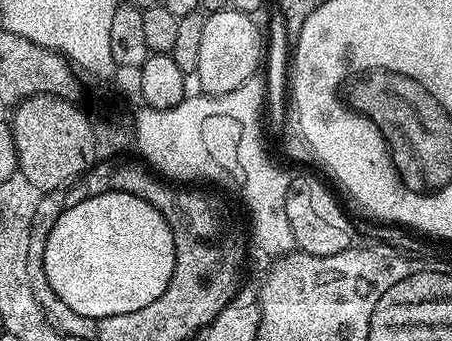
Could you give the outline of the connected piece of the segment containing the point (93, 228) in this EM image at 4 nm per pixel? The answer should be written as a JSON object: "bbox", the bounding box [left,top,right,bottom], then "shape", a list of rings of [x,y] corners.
{"bbox":[43,191,175,320],"shape":[[[109,191],[89,197],[74,207],[65,207],[49,227],[43,253],[46,281],[60,300],[83,317],[100,320],[115,314],[132,313],[155,301],[175,272],[175,237],[172,229],[153,205],[130,193]]]}

